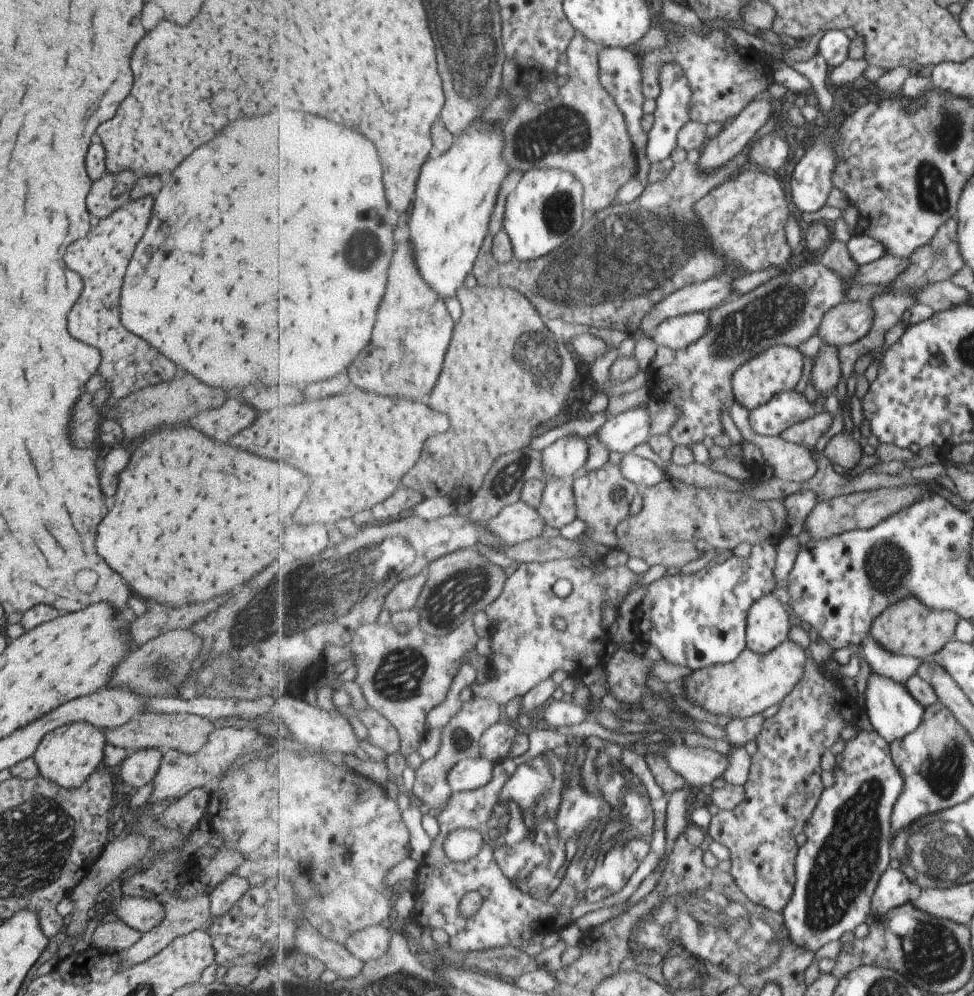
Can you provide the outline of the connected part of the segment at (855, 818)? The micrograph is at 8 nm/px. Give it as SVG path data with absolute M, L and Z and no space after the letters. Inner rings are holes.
M874 729L872 732L867 732L867 730L858 731L855 737L846 742L845 748L841 752L842 762L833 773L836 777L835 784L831 787L827 787L823 792L821 800L819 800L818 808L815 808L814 815L807 826L807 832L805 834L808 839L800 848L798 859L796 860L797 882L794 889L794 896L791 898L790 904L787 904L787 907L782 912L790 940L795 942L795 945L798 945L799 948L807 948L810 949L811 952L819 952L819 948L823 948L825 944L843 940L843 936L847 936L847 932L855 932L861 924L867 922L869 916L874 917L871 900L879 885L881 876L890 868L889 862L891 862L893 858L891 845L894 834L891 832L891 816L893 816L895 806L898 804L899 798L901 798L903 794L906 782L904 781L902 773L898 770L898 766L894 763L894 756L891 756L891 745L889 742Z

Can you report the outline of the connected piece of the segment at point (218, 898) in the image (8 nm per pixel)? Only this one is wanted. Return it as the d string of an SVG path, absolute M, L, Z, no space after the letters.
M227 876L221 883L217 883L215 888L208 893L209 897L209 912L210 916L223 916L227 912L228 908L231 908L233 904L246 890L252 885L251 879L239 878L239 876Z

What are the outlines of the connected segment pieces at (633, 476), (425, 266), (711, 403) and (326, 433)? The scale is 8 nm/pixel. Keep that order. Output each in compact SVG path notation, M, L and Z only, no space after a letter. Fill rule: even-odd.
M633 453L623 455L620 465L623 476L633 484L639 484L641 490L669 480L667 474L655 462L641 458L641 456L635 456Z
M477 119L443 156L429 158L427 168L423 168L415 208L406 219L408 238L419 258L415 258L415 262L421 276L443 300L457 298L467 274L475 268L481 246L489 234L499 190L511 174L512 166L504 155L504 128L505 123Z
M802 261L795 269L787 270L777 278L763 282L761 286L748 294L719 304L717 308L713 308L708 313L709 320L711 320L709 332L701 340L677 351L677 360L679 362L683 360L683 366L691 368L691 378L681 378L677 374L675 378L671 378L671 386L669 386L669 382L663 382L663 390L671 390L671 394L669 394L671 400L667 400L667 402L671 402L677 408L677 420L668 432L676 446L691 448L707 437L715 439L723 434L723 412L730 412L731 407L736 403L732 385L735 372L743 364L747 364L749 360L753 360L755 356L759 356L761 352L767 352L769 348L773 348L777 344L801 349L803 342L807 342L818 333L827 312L847 301L849 282L843 278L845 276L827 268L822 262L815 264L815 262Z
M353 388L345 394L295 404L289 408L277 408L261 414L251 426L237 432L231 438L231 446L247 448L257 456L295 464L303 472L311 474L311 496L319 502L321 522L335 522L341 518L352 519L361 511L370 510L397 492L403 476L419 462L427 438L447 432L451 428L449 416L435 412L425 402L415 402L411 398L391 398L367 392L363 388Z

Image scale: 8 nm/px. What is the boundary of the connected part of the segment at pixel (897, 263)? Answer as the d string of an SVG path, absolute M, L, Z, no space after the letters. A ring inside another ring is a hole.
M883 256L880 260L861 265L857 272L857 282L873 286L887 286L897 280L911 264L910 258L897 256Z

